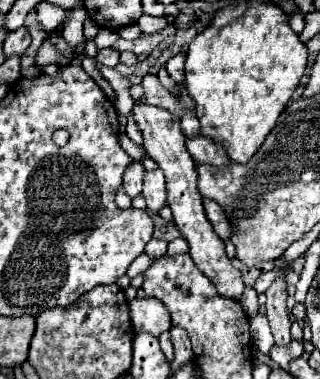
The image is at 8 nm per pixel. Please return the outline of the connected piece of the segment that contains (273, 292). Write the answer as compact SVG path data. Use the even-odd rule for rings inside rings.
M278 278L272 282L272 286L266 290L266 316L270 320L270 328L274 334L276 344L288 344L292 340L290 336L290 318L286 308L286 284L284 278Z

